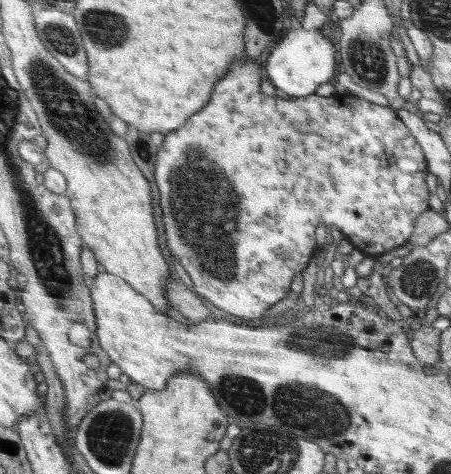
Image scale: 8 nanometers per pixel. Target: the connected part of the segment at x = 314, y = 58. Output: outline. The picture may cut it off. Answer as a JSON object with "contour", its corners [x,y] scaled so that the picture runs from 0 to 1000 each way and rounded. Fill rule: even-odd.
{"contour":[[[670,57],[641,63],[619,86],[594,105],[585,122],[588,156],[610,188],[650,207],[681,207],[698,198],[698,192],[716,175],[734,171],[743,158],[743,112],[729,78],[712,63],[681,65]]]}

